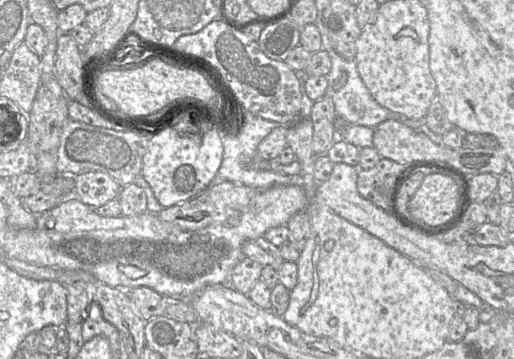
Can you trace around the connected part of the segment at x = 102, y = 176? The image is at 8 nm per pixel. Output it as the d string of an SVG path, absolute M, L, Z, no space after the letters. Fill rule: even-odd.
M92 171L75 176L77 197L90 207L118 198L121 186L108 174Z

